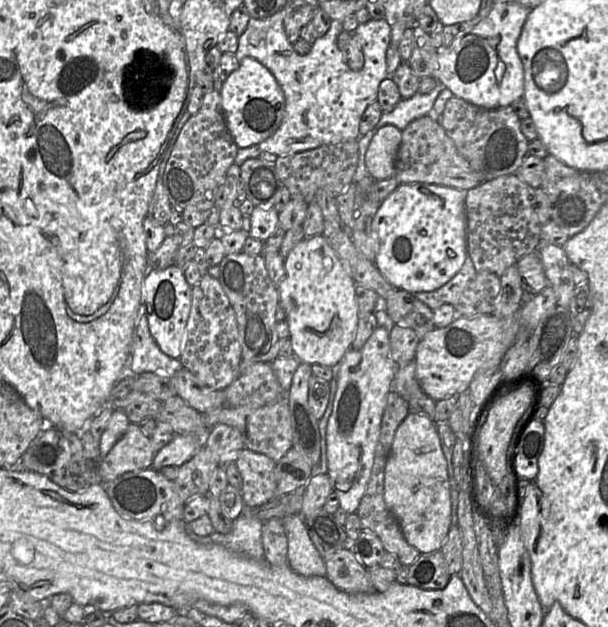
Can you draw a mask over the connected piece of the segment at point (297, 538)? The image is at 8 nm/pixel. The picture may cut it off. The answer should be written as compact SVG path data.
M300 514L283 518L288 541L288 565L297 574L326 577L325 561L312 543Z

